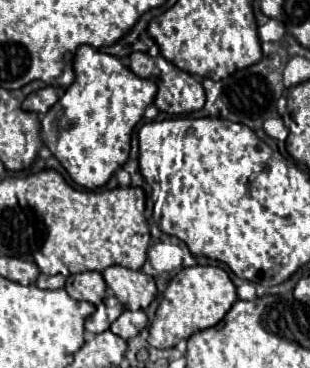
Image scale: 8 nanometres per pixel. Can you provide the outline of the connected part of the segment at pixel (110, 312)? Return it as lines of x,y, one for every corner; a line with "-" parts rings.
111,296
111,298
105,298
103,300
103,306
105,306
105,318
107,318
107,324
109,324
109,328
111,324
119,318
119,314
123,312
123,306
121,306
121,302
115,298
115,296

